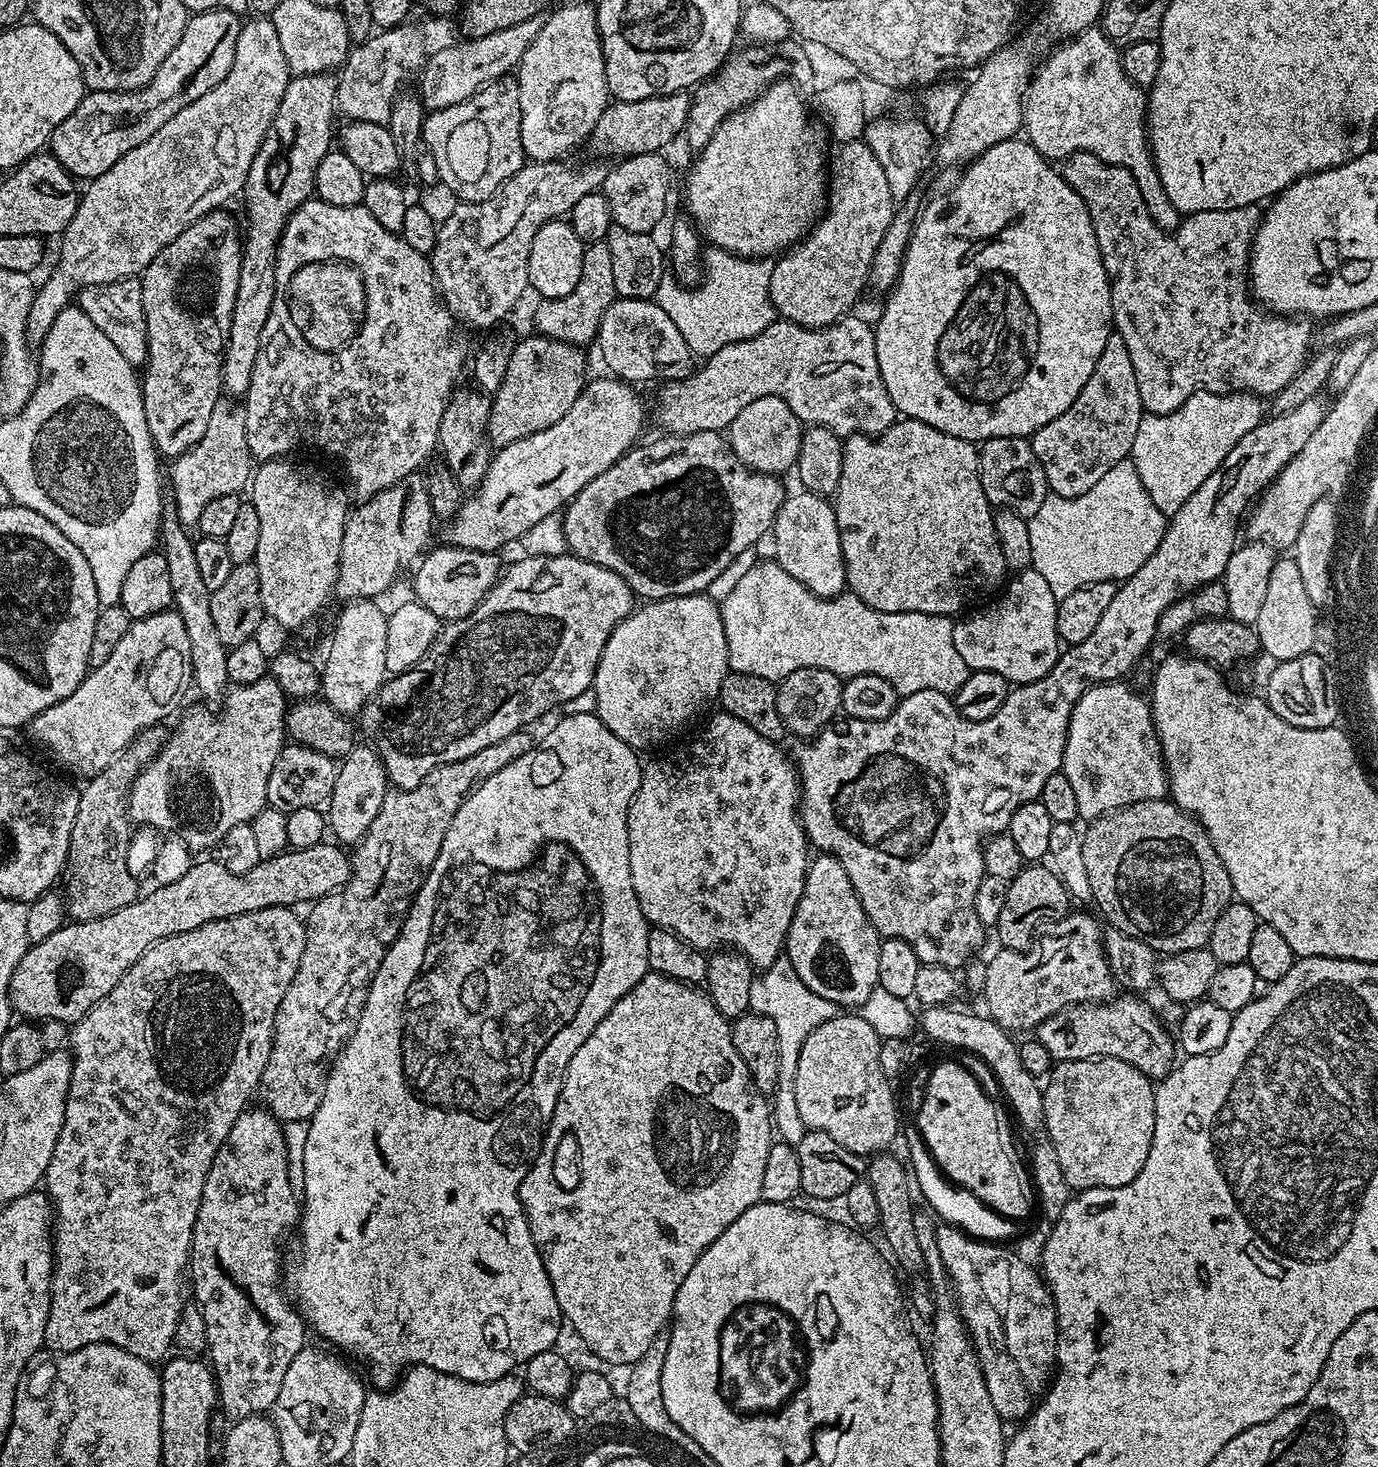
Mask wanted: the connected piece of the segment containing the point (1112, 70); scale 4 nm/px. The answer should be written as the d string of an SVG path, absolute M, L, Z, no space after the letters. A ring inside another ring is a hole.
M1093 26L1052 51L1056 50L1033 71L1028 91L1024 93L1022 128L1025 133L1028 131L1028 143L1052 162L1062 162L1075 152L1089 152L1103 156L1108 164L1130 170L1142 190L1152 221L1163 232L1175 232L1182 213L1166 198L1152 161L1146 127L1148 98L1145 89L1126 74L1117 45L1103 30Z

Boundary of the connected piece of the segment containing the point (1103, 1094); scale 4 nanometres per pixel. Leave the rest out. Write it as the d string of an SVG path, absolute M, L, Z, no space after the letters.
M1095 1056L1093 1060L1061 1060L1048 1072L1046 1083L1043 1085L1043 1131L1048 1131L1052 1139L1051 1151L1054 1153L1058 1164L1062 1168L1066 1182L1072 1190L1083 1190L1085 1188L1117 1188L1126 1186L1138 1178L1142 1166L1146 1162L1146 1154L1150 1154L1150 1146L1154 1138L1154 1118L1156 1117L1156 1089L1153 1081L1146 1074L1142 1074L1130 1062L1122 1062L1118 1058L1109 1056Z

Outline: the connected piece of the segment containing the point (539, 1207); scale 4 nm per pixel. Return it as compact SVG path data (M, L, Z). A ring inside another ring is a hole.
M649 971L648 975L643 976L642 979L631 988L618 1002L614 1002L614 1006L610 1010L610 1014L606 1014L606 1018L602 1018L602 1022L598 1022L598 1026L594 1026L594 1034L590 1034L590 1038L586 1038L586 1042L582 1042L582 1046L578 1046L578 1050L574 1054L574 1058L570 1058L570 1066L566 1066L566 1070L594 1070L598 1076L592 1078L602 1078L602 1092L594 1090L586 1090L586 1110L576 1108L578 1104L584 1104L584 1100L578 1100L578 1096L574 1096L570 1100L570 1108L564 1110L564 1114L560 1114L560 1124L556 1130L561 1128L568 1128L569 1126L577 1127L581 1132L586 1132L586 1136L580 1136L581 1147L584 1147L584 1154L586 1155L586 1162L581 1165L581 1184L574 1190L562 1190L554 1182L553 1167L551 1164L552 1146L545 1146L541 1143L539 1152L536 1153L536 1159L533 1160L531 1166L528 1168L526 1178L522 1178L522 1186L520 1187L520 1201L524 1207L524 1213L528 1219L530 1226L530 1234L534 1238L534 1246L538 1250L538 1254L542 1258L542 1262L546 1266L546 1274L550 1278L550 1286L554 1286L554 1298L558 1298L558 1306L560 1307L560 1314L563 1319L574 1328L582 1336L582 1339L589 1350L600 1358L604 1358L606 1362L612 1365L631 1366L638 1362L638 1358L642 1358L642 1354L646 1354L646 1350L650 1347L650 1342L654 1342L654 1338L658 1338L658 1334L665 1331L669 1327L672 1319L672 1307L674 1306L674 1298L678 1294L678 1286L682 1286L682 1282L686 1282L686 1274L690 1274L690 1269L694 1267L694 1262L698 1262L698 1258L707 1250L710 1245L721 1236L724 1231L740 1215L746 1210L750 1210L750 1206L761 1203L762 1200L762 1174L766 1170L766 1154L770 1154L770 1146L774 1143L774 1129L772 1126L772 1113L770 1111L770 1100L765 1095L760 1087L758 1087L752 1080L750 1070L746 1066L746 1062L742 1062L742 1058L738 1054L738 1050L734 1050L734 1042L732 1041L732 1025L731 1023L716 1009L714 1002L705 994L699 987L689 986L678 982L674 978L666 978L660 976L657 972ZM610 1088L622 1088L620 1094L612 1094Z

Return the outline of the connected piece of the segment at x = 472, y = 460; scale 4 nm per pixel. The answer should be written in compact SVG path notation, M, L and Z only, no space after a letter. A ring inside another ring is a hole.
M457 387L448 399L440 423L438 452L439 455L444 455L443 463L452 472L452 477L460 488L475 490L479 488L494 455L493 445L488 438L488 419L492 413L492 402L487 395L469 388Z

